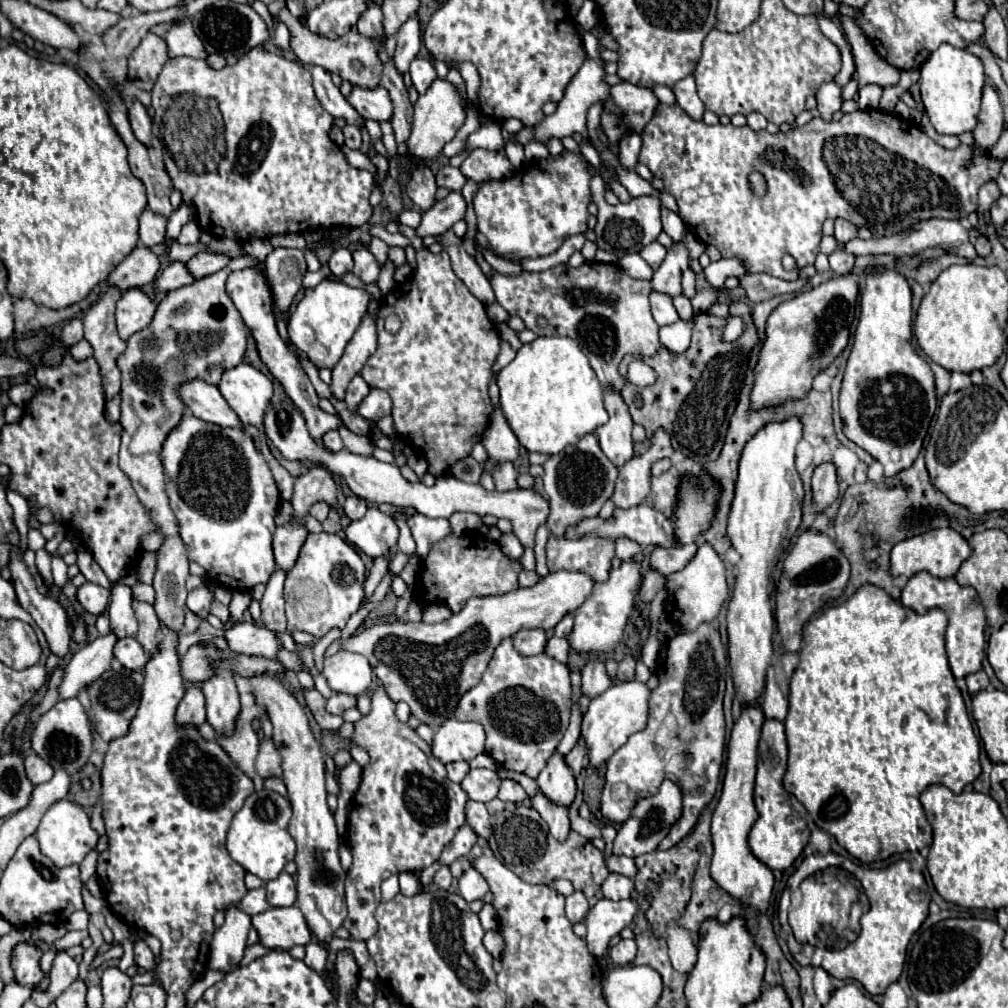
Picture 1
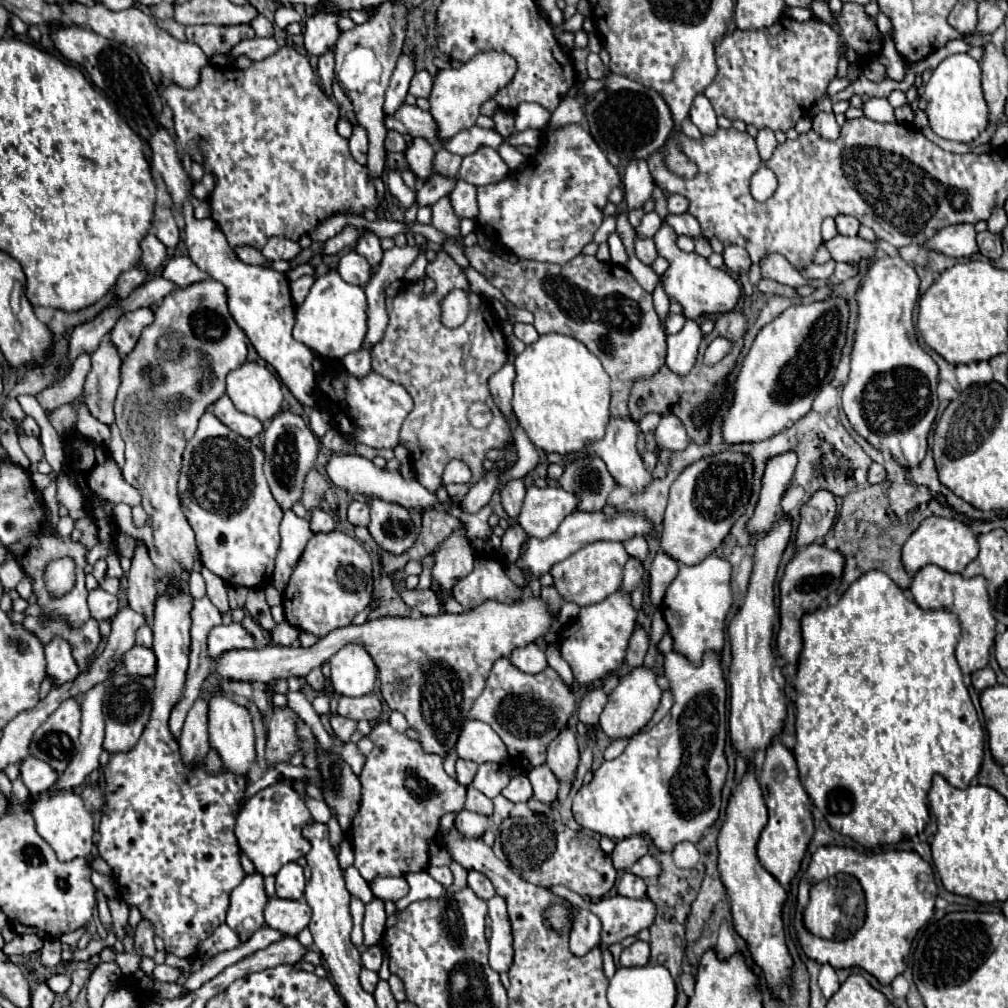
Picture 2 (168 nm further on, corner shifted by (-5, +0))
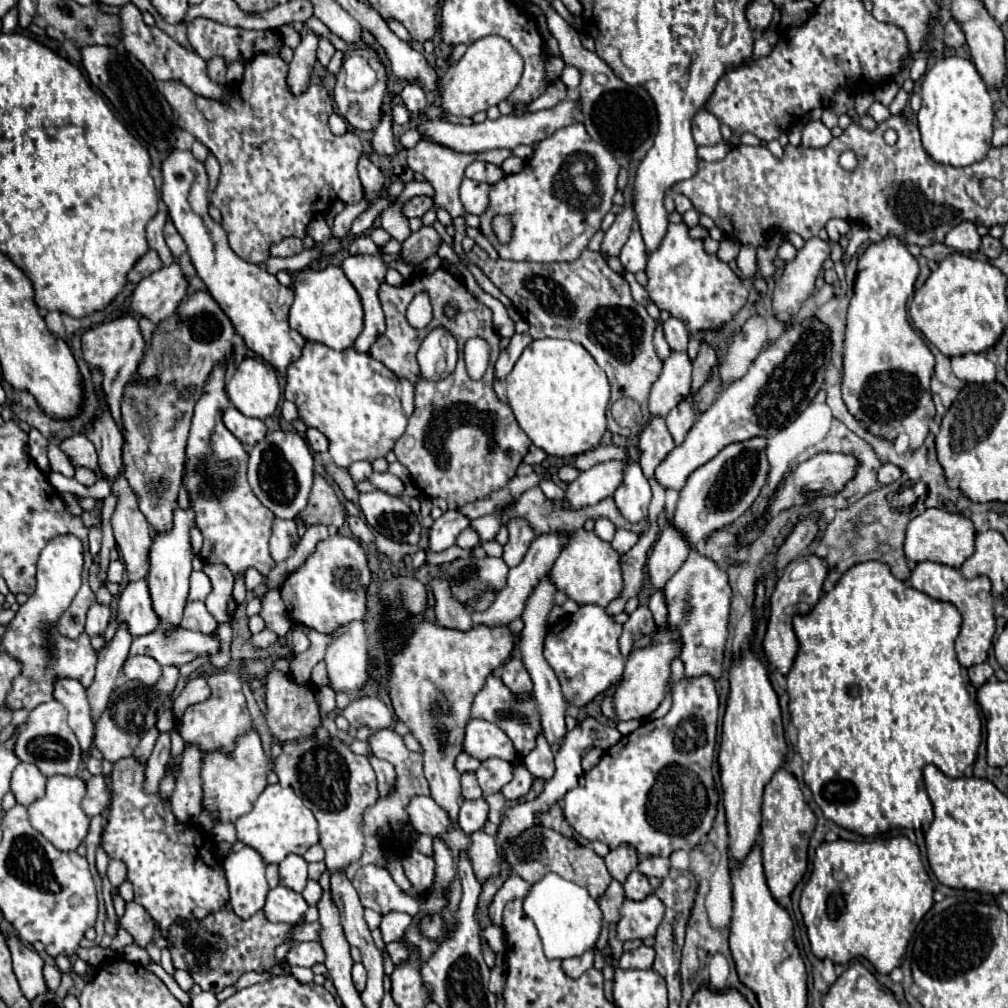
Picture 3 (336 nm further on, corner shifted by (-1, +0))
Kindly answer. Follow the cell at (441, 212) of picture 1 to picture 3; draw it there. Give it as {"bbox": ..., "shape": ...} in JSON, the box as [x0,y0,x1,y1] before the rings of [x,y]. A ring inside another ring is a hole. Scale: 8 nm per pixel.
{"bbox":[461,178,491,216],"shape":[[[465,178],[461,184],[461,202],[465,210],[469,214],[481,216],[489,206],[489,192],[491,192],[491,184],[483,184],[483,182]]]}

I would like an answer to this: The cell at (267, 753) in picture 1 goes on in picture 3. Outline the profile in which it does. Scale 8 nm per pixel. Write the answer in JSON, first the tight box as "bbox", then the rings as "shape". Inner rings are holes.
{"bbox":[265,668,321,744],"shape":[[[275,668],[265,676],[265,704],[269,730],[281,744],[285,744],[285,740],[301,740],[305,736],[313,736],[321,728],[321,714],[313,686],[297,684],[289,674],[283,674]]]}

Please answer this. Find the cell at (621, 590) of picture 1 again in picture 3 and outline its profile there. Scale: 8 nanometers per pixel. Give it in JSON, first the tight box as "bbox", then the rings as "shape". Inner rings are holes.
{"bbox":[545,604,625,706],"shape":[[[589,604],[567,616],[561,624],[553,624],[545,638],[545,660],[555,670],[563,696],[573,706],[585,706],[607,688],[621,682],[625,660],[619,652],[617,638],[621,626],[605,612],[605,608]]]}

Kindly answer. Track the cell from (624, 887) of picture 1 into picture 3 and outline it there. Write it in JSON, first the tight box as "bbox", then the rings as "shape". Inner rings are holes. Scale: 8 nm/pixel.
{"bbox":[623,870,653,900],"shape":[[[637,870],[629,874],[629,878],[627,878],[627,882],[623,886],[625,886],[625,896],[631,898],[631,900],[643,900],[653,890],[651,884],[649,884],[649,878],[645,874],[637,872]]]}

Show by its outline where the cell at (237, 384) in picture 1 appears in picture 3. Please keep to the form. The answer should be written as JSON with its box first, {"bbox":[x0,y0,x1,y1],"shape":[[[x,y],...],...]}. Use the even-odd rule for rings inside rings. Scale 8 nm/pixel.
{"bbox":[227,358,281,418],"shape":[[[245,358],[227,382],[231,404],[251,418],[267,418],[277,410],[281,388],[277,370],[261,360]]]}

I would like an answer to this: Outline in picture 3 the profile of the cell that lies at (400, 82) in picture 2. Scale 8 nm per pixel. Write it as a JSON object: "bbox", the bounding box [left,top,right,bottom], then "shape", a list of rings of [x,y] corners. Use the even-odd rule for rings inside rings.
{"bbox":[371,116,397,156],"shape":[[[383,116],[379,126],[373,132],[373,140],[371,140],[371,148],[377,154],[385,154],[385,156],[395,156],[397,154],[397,144],[395,144],[395,136],[391,132],[391,116]]]}

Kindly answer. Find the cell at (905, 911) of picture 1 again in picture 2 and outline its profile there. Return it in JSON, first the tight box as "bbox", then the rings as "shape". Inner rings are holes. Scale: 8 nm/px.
{"bbox":[794,846,937,986],"shape":[[[825,846],[819,848],[807,872],[799,882],[797,904],[805,904],[805,896],[809,896],[809,888],[827,876],[837,872],[853,872],[855,878],[861,882],[867,902],[867,918],[861,930],[849,940],[827,940],[813,936],[807,932],[803,921],[794,921],[795,931],[802,945],[812,943],[812,949],[802,949],[810,959],[820,964],[831,964],[833,968],[853,968],[859,966],[871,976],[875,976],[883,986],[891,984],[891,980],[905,972],[907,964],[905,958],[911,950],[911,942],[921,926],[929,922],[935,912],[935,898],[937,898],[937,884],[933,868],[917,854],[917,852],[877,852],[877,854],[861,854],[853,848],[841,846]]]}

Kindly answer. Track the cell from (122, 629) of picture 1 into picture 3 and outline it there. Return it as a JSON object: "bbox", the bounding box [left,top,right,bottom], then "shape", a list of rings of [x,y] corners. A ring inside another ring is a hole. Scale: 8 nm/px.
{"bbox":[131,626,219,666],"shape":[[[159,626],[155,632],[139,636],[131,644],[131,654],[148,655],[153,657],[161,666],[187,664],[199,654],[215,654],[219,650],[219,638],[189,632],[185,628]]]}

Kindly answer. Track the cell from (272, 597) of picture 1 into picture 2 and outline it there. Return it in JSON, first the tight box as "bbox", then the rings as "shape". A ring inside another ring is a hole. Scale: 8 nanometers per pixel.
{"bbox":[271,510,313,594],"shape":[[[285,510],[283,520],[281,520],[281,548],[275,560],[275,572],[271,578],[271,584],[285,594],[289,576],[301,558],[301,552],[309,538],[313,536],[313,530],[309,528],[309,518],[299,518],[293,510]]]}

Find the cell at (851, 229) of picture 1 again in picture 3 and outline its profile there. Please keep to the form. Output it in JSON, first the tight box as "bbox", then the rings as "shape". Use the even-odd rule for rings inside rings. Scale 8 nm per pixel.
{"bbox":[825,220,849,242],"shape":[[[829,220],[827,226],[825,226],[827,234],[829,234],[829,240],[831,242],[839,242],[841,236],[845,236],[845,232],[849,230],[849,222],[847,220]]]}

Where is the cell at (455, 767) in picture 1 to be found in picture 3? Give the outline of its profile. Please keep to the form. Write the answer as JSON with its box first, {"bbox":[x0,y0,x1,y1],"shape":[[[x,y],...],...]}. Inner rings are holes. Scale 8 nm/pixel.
{"bbox":[455,752,481,772],"shape":[[[461,752],[461,754],[457,756],[455,764],[457,764],[457,770],[459,770],[459,772],[475,772],[475,770],[481,766],[481,762],[479,762],[477,758],[469,756],[467,752]]]}

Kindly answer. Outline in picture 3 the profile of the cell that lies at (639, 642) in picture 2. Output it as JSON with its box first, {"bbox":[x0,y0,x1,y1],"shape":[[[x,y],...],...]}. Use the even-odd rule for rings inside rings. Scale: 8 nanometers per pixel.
{"bbox":[619,604,655,658],"shape":[[[641,604],[631,616],[629,620],[623,624],[623,632],[619,636],[619,650],[623,654],[623,658],[627,658],[633,650],[633,642],[643,636],[643,634],[653,634],[655,632],[655,622],[653,622],[653,614],[651,610]]]}

